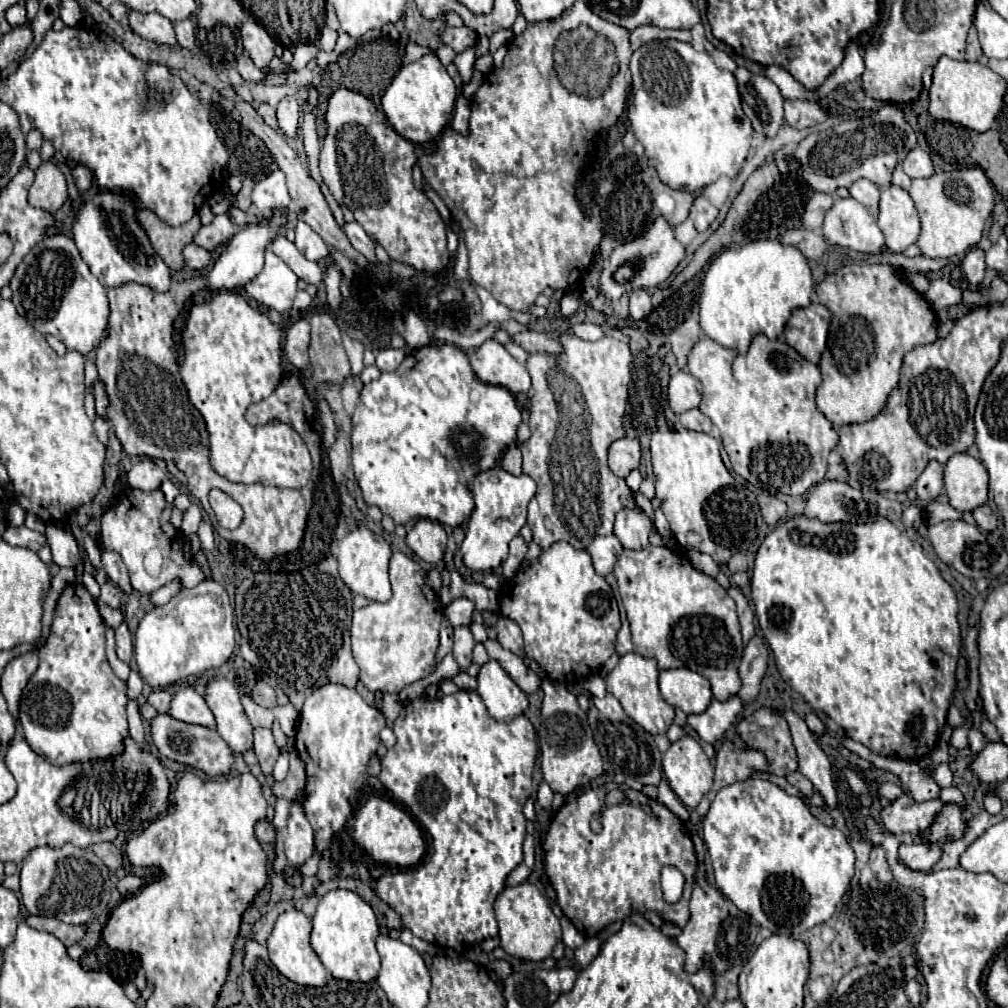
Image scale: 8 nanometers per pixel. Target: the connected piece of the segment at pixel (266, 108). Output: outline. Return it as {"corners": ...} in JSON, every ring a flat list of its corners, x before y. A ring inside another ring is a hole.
{"corners":[[267,103,259,105,259,107,257,107,257,113,263,117,263,121,265,121,271,129,277,129,277,117,275,117,275,109,273,109,271,105,267,105]]}

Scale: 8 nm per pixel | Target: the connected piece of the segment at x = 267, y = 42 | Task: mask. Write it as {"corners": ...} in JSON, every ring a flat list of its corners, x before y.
{"corners":[[247,19,241,25,241,39,243,39,243,47,249,53,249,57,253,59,253,63,257,67,265,67,269,65,269,61,273,59,273,51,275,51,275,41,271,39,271,35,263,29,263,25,255,23,255,19]]}

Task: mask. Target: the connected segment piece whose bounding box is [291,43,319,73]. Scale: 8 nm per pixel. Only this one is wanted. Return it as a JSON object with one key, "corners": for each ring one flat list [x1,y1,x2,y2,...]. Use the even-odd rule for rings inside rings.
{"corners":[[311,43,297,45,297,47,295,47,295,51,293,51,291,71,293,71,293,73,295,73,295,71,301,71,301,69,307,65,307,61,309,61,311,57,315,57,315,55,317,55,317,51,319,51,319,47,317,47,317,45,311,45]]}

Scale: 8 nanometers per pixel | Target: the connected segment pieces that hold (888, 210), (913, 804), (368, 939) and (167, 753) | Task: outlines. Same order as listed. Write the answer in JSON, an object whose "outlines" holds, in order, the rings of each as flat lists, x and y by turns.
{"outlines":[[[893,185,881,191,877,223,885,235,885,245,889,251,903,253,909,245,917,243,921,223,907,191]],[[903,793,891,803,891,833,917,835,925,831,941,807,939,799,917,803,909,793]],[[347,889,329,891,319,899,317,911,311,921,313,921,311,949,317,953,319,961,333,975,333,979,361,983,377,979,377,973,381,969,381,957,375,949,379,925,373,909,359,895]],[[157,715,151,721,151,737,159,753,167,759,173,759,183,765,191,765,197,771,203,771,209,777,219,777,219,775,229,775,235,767,235,753,225,745,223,737,215,733,215,729,203,727,203,725,189,725,183,721,177,721,169,715]]]}

